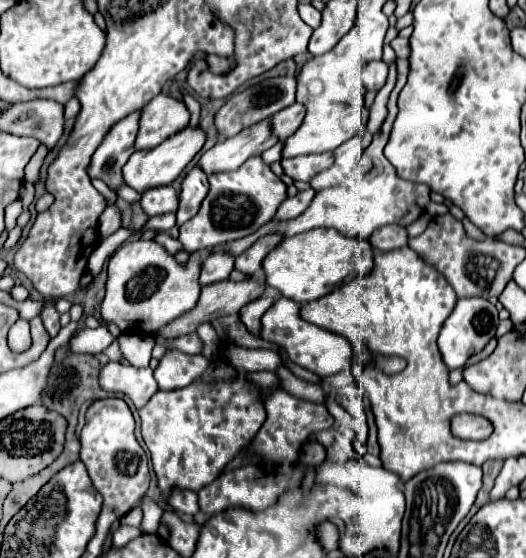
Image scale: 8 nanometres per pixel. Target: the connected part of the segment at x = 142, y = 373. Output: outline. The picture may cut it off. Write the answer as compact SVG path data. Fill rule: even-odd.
M109 362L100 371L100 387L110 393L126 393L140 409L158 391L153 370Z

